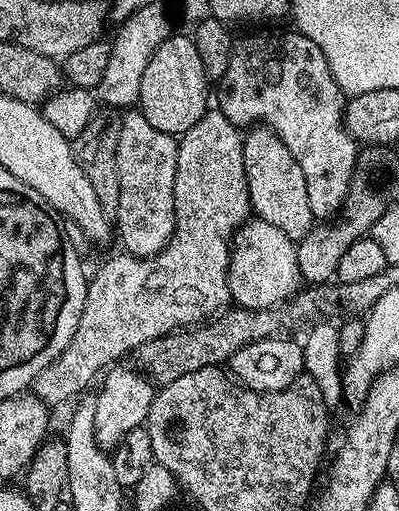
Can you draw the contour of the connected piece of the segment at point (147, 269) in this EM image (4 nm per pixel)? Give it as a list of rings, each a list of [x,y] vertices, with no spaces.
[[[216,109],[206,110],[205,115],[199,117],[199,121],[195,121],[195,125],[191,125],[191,129],[187,129],[185,134],[180,136],[177,144],[175,189],[173,192],[175,193],[175,225],[173,226],[173,236],[169,238],[169,244],[167,244],[160,253],[152,257],[120,253],[121,255],[115,256],[114,259],[107,260],[94,275],[92,272],[91,278],[87,283],[83,313],[77,317],[77,328],[71,337],[71,341],[67,345],[67,349],[63,349],[63,353],[57,358],[55,363],[47,365],[47,369],[39,372],[31,384],[32,394],[36,395],[38,399],[43,400],[46,405],[65,403],[68,399],[70,399],[70,401],[76,400],[78,396],[88,388],[85,386],[87,386],[93,378],[96,380],[106,369],[114,366],[118,361],[124,360],[121,358],[123,358],[128,351],[129,354],[136,352],[137,346],[141,343],[151,341],[155,337],[170,335],[172,331],[180,331],[183,327],[192,327],[206,319],[212,319],[214,315],[226,310],[226,308],[230,306],[229,253],[233,246],[233,234],[250,218],[251,208],[249,205],[249,190],[247,189],[247,173],[245,172],[245,162],[243,161],[243,135],[235,124],[227,121],[227,117],[223,117],[221,111]]]

